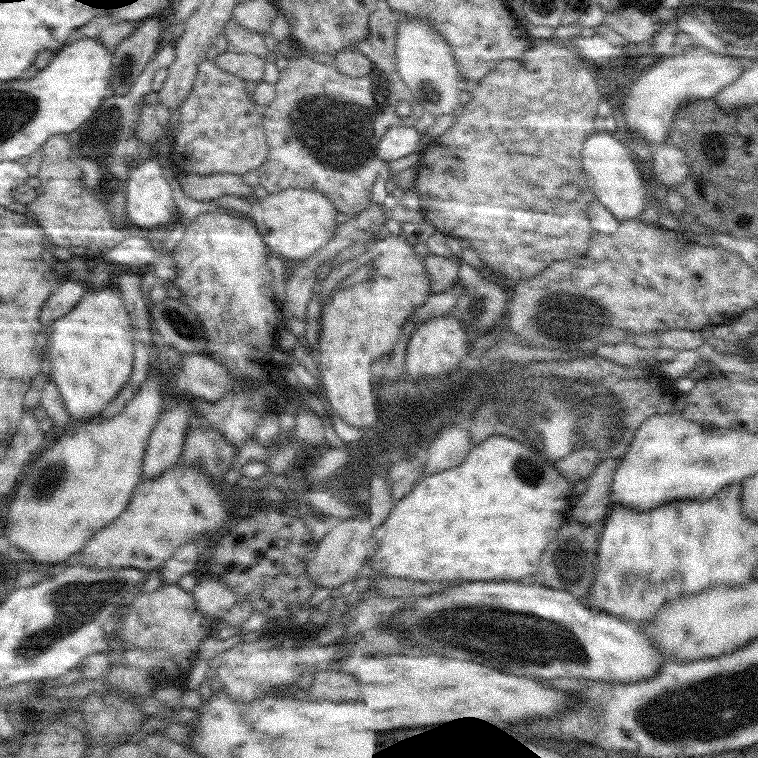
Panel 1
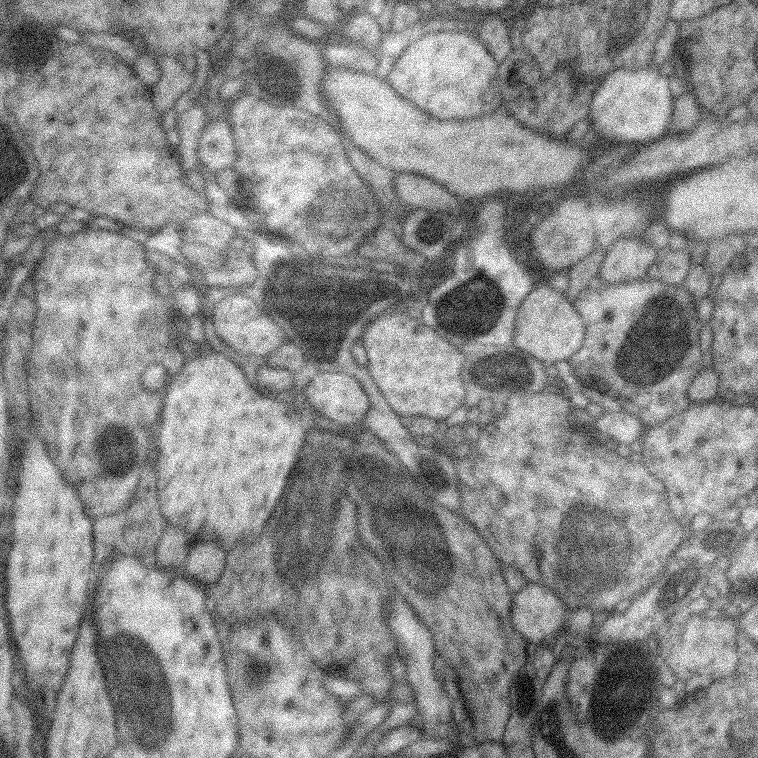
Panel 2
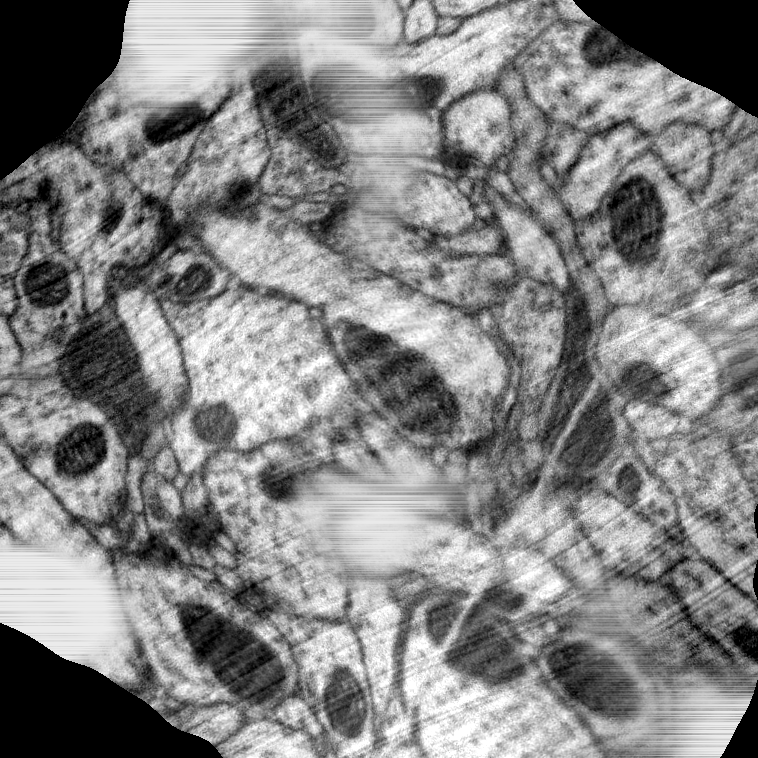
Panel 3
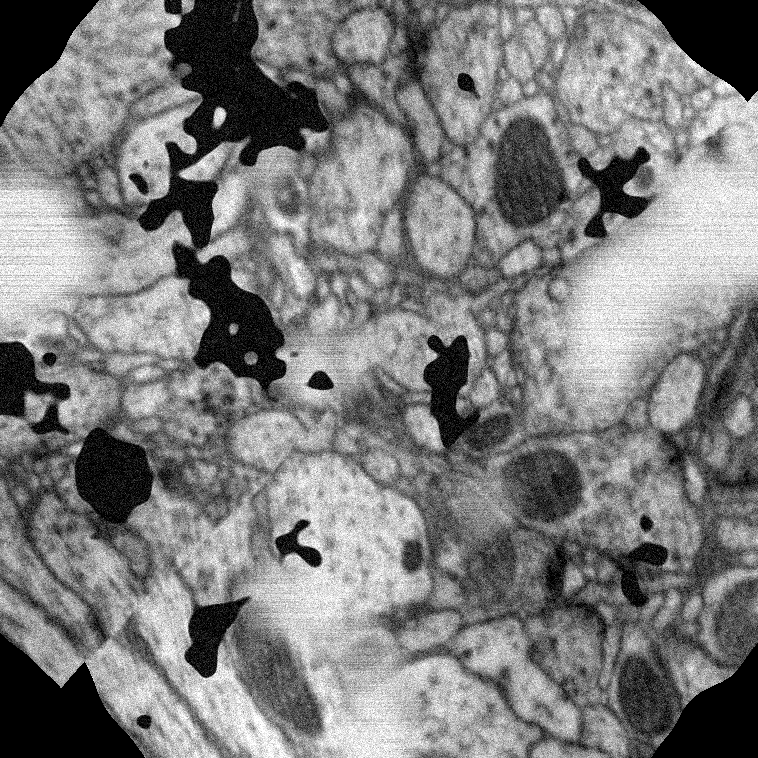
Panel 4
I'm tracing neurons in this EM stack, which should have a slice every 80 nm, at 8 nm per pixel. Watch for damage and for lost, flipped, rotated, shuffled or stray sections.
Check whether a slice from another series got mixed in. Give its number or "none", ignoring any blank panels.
3

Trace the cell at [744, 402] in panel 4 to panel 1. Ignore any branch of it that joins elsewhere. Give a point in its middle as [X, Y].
[669, 165]

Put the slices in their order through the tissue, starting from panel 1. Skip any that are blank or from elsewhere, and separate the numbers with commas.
1, 4, 2

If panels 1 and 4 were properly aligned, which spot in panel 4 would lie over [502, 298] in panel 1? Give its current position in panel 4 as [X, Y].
[508, 440]

